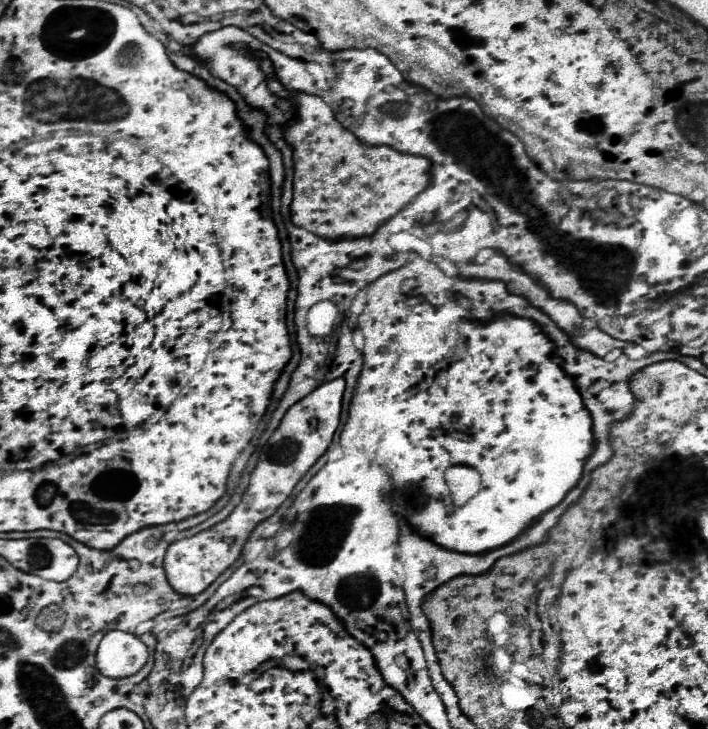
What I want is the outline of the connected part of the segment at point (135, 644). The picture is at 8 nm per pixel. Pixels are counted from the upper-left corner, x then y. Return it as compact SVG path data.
M109 631L97 649L97 669L111 679L135 675L147 663L147 645L125 631Z

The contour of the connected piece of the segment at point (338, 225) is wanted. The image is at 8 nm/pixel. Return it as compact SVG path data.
M247 51L247 57L259 61L269 91L295 105L295 115L283 129L285 141L293 147L295 161L291 203L293 225L305 227L329 241L371 237L431 183L431 161L427 157L401 153L389 145L373 147L361 143L335 119L333 109L321 97L283 87L275 77L275 67L267 53Z

